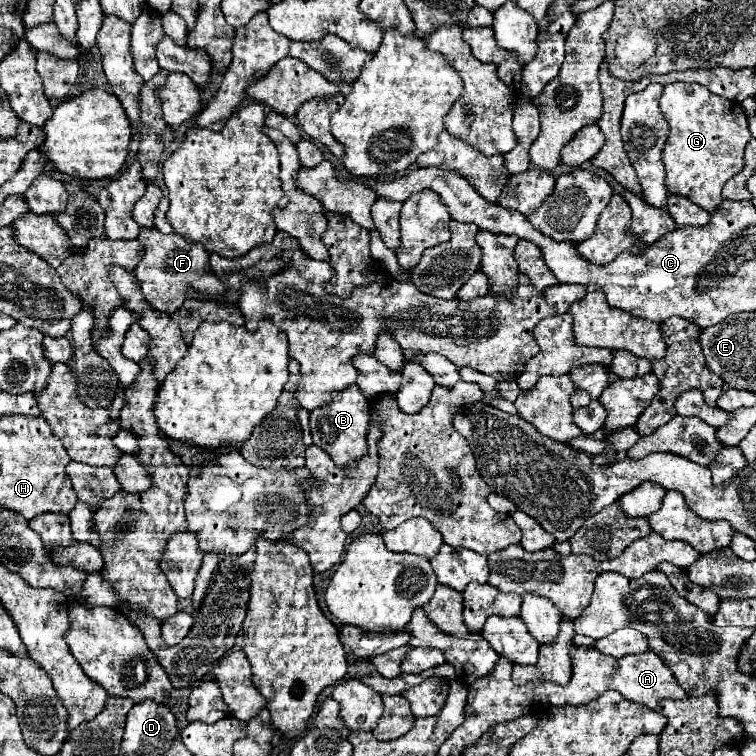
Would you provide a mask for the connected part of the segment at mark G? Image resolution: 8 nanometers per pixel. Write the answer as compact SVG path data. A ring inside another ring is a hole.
M685 82L667 84L663 88L663 96L659 98L659 108L669 124L669 138L667 138L665 148L663 148L663 164L665 164L665 172L667 172L665 186L667 186L669 194L685 196L693 204L701 206L703 210L707 210L711 214L723 202L721 188L725 186L725 182L729 178L733 178L735 174L739 174L745 166L743 152L745 152L745 146L751 138L745 112L741 108L741 104L731 102L727 98L721 98L721 96L709 92L701 84L685 84Z

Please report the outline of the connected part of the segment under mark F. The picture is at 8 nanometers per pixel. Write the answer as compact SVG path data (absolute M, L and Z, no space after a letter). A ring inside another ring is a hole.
M141 228L139 242L143 246L143 258L135 266L135 276L141 282L141 290L145 300L159 312L173 314L181 308L181 304L187 300L185 292L187 288L193 288L201 292L199 300L215 300L225 294L225 286L221 286L221 280L209 274L209 254L205 252L199 242L187 242L179 234L161 234L157 228Z

